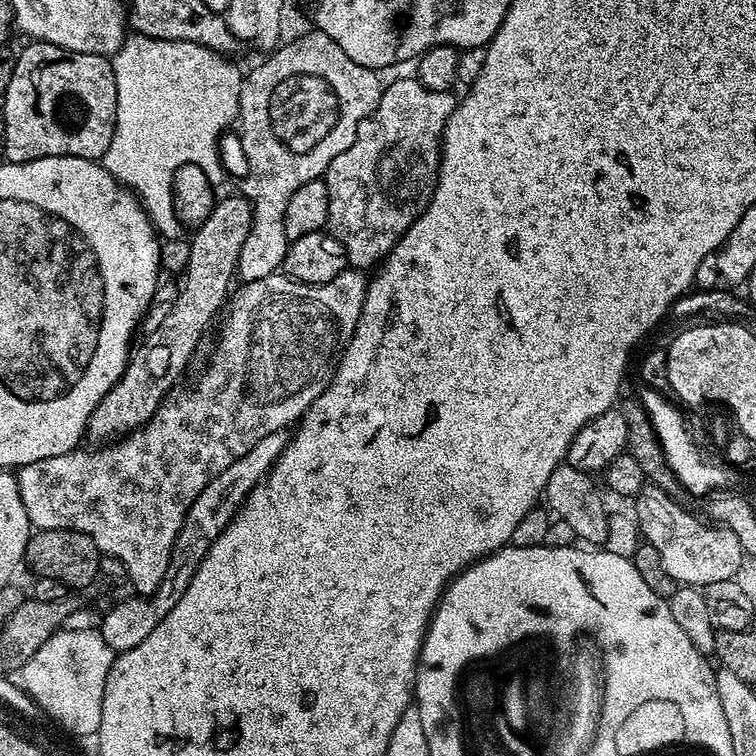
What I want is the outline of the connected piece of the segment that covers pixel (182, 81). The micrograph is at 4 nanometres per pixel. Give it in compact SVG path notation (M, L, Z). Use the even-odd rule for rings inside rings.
M139 34L129 35L116 55L111 57L118 106L114 134L102 163L113 178L135 192L152 220L152 227L165 241L174 242L181 237L182 223L176 216L172 186L175 172L182 166L193 164L200 167L212 182L218 182L224 176L224 168L220 165L220 135L231 124L233 127L237 123L242 83L242 72L228 60L231 59L227 55L198 42L159 40Z

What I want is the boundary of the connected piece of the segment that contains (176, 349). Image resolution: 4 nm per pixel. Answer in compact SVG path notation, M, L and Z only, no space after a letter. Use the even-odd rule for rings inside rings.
M237 194L225 200L217 199L209 216L195 229L196 234L189 243L189 260L182 272L184 289L177 294L164 321L141 342L140 349L138 344L131 353L122 378L108 391L106 398L98 402L94 414L90 414L86 436L89 441L93 440L93 445L115 441L143 426L179 385L176 383L187 370L208 323L221 315L229 299L228 287L236 276L238 254L242 250L242 242L246 242L246 234L250 234L251 221L252 203L247 196Z

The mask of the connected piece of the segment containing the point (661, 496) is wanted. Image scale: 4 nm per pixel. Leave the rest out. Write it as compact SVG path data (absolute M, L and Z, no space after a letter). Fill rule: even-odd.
M646 486L634 498L636 520L645 541L658 550L666 574L680 586L703 586L710 582L733 579L739 564L745 557L738 538L728 527L713 526L699 516L691 516L683 503L670 497L655 486ZM704 523L704 524L703 524Z

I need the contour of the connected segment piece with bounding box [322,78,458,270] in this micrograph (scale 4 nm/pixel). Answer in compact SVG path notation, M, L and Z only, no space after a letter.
M415 78L394 81L389 88L387 85L381 91L378 106L358 126L358 134L354 134L354 142L350 142L350 146L346 146L346 150L342 150L342 154L338 154L338 158L334 158L334 162L330 162L330 166L324 171L322 178L326 182L326 190L330 194L330 210L326 228L334 238L338 238L338 242L344 247L346 258L353 269L368 270L368 267L371 269L373 266L379 265L394 245L404 237L406 230L410 230L412 223L426 210L440 177L440 143L444 141L444 127L448 121L448 115L455 110L457 103L457 97L452 92L435 92L422 86L420 81Z

